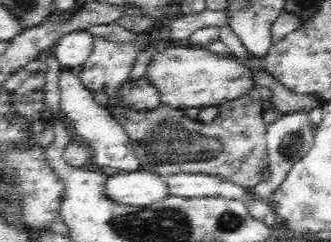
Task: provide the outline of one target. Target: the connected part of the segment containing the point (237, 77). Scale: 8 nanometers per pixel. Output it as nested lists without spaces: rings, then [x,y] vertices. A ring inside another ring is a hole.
[[[173,47],[155,54],[148,65],[149,79],[161,90],[163,104],[174,108],[221,106],[248,96],[256,86],[251,67],[231,53],[214,53],[205,47]]]

